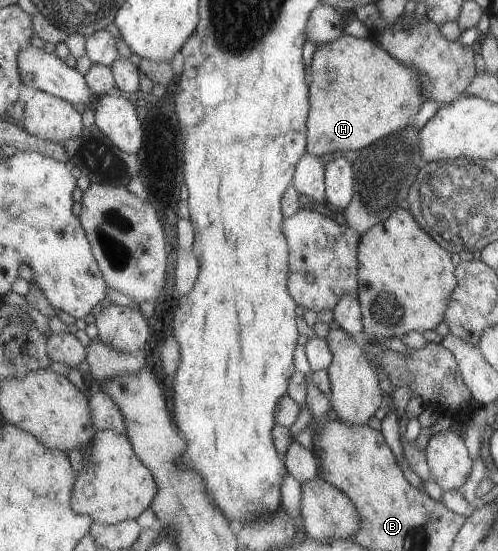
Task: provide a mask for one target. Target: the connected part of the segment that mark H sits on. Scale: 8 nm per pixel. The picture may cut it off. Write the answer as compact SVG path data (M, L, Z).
M344 35L315 47L310 65L310 112L308 113L308 155L320 156L331 151L356 152L370 143L386 137L408 125L408 119L422 107L419 74L400 63L382 47L372 42L371 36L356 39Z

